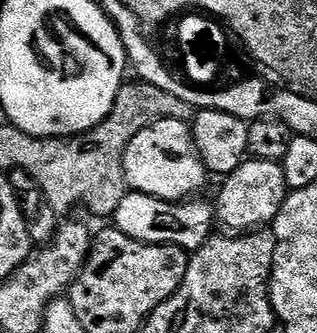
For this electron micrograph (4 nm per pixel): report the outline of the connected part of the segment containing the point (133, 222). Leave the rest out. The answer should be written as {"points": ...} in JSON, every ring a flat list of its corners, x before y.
{"points":[[129,191,125,193,122,203,118,203,114,225,130,239,147,245,173,245,179,249,195,251,201,249,214,233,213,206,200,200,204,199,189,199,183,203,163,201,145,193]]}

